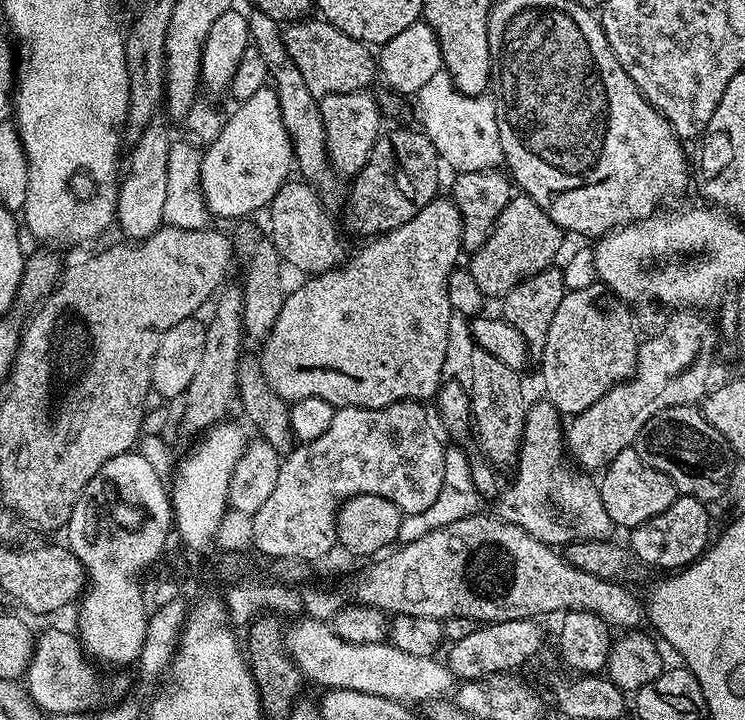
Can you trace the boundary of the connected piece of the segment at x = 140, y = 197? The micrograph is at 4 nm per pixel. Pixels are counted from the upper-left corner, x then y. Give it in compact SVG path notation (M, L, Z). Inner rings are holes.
M153 122L144 129L136 144L131 145L132 157L128 160L128 173L122 176L116 190L115 223L132 242L142 242L153 236L164 224L163 206L166 201L167 159L170 157L171 143L168 132Z

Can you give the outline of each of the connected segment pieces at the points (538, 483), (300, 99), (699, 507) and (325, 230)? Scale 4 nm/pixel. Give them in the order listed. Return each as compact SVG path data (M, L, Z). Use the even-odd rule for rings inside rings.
M540 398L540 401L531 403L525 409L523 442L520 459L516 463L517 469L521 470L512 486L501 493L498 500L499 517L549 546L563 546L574 540L605 539L611 535L614 525L602 504L599 483L593 475L577 469L570 462L568 464L565 459L568 459L566 430L561 420L562 414L546 398Z
M257 10L247 13L248 17L248 39L251 47L266 58L266 66L271 83L278 94L278 102L282 110L282 120L288 130L288 136L292 140L292 154L294 157L295 167L300 168L299 175L304 178L316 176L326 168L326 153L324 150L324 123L320 114L320 105L317 97L306 90L306 81L302 79L302 73L290 58L290 54L284 45L284 34L281 25L277 24L274 18Z
M677 495L676 501L660 514L654 514L637 528L631 529L632 544L630 551L637 561L649 564L652 568L668 568L664 570L679 570L685 564L692 563L704 555L704 549L709 547L708 512L705 501L695 500L692 496Z
M289 178L268 203L267 231L278 250L281 261L300 272L308 272L309 277L321 276L341 263L340 240L330 217L324 213L320 196L311 188L311 183L300 178ZM304 183L304 184L303 184Z

